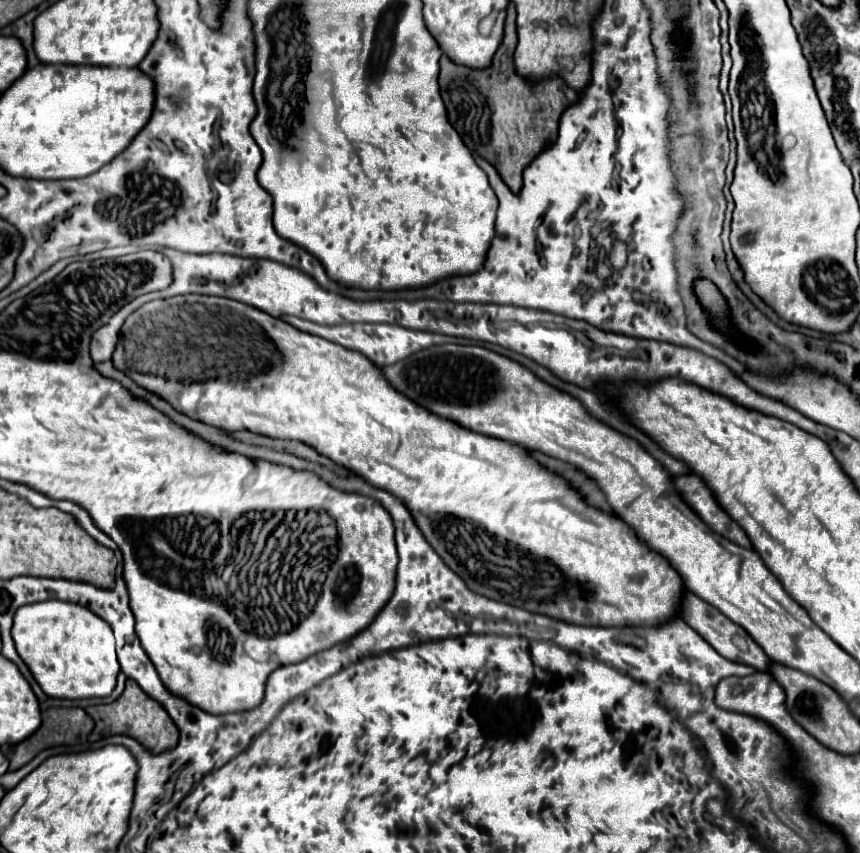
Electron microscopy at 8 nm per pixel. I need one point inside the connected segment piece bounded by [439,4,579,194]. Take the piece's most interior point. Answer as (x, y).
(492, 110)

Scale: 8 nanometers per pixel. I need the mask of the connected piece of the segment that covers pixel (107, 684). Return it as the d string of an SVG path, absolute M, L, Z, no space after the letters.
M61 600L27 604L17 610L13 640L19 656L29 666L45 694L53 698L107 698L115 690L121 666L115 654L111 626L85 606Z

